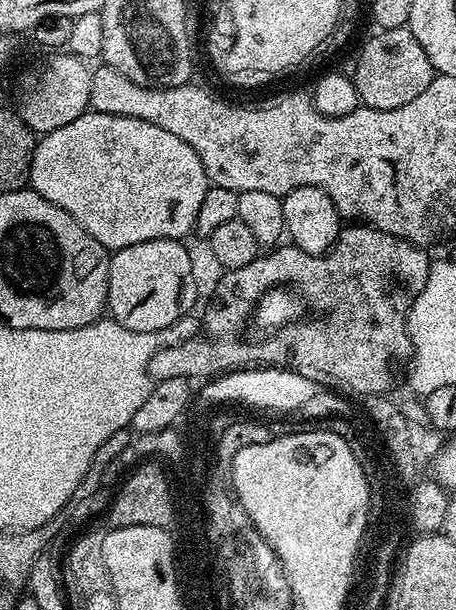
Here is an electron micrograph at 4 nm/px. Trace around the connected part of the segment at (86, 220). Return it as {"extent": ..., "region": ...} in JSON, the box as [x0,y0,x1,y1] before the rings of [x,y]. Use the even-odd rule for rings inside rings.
{"extent":[29,109,208,252],"region":[[[87,109],[74,121],[70,121],[68,125],[62,125],[55,131],[43,134],[37,140],[34,156],[30,162],[29,186],[40,197],[44,197],[44,201],[52,201],[52,205],[64,209],[64,213],[71,215],[89,235],[96,237],[96,241],[100,241],[100,245],[104,245],[111,252],[116,252],[128,245],[140,245],[144,241],[152,241],[153,239],[185,240],[187,238],[185,235],[189,231],[195,230],[194,222],[200,213],[200,205],[204,202],[208,180],[204,165],[200,161],[200,157],[196,157],[194,150],[184,141],[180,141],[180,137],[175,137],[173,133],[167,133],[165,129],[160,129],[160,125],[140,121],[136,117],[116,117],[112,113],[100,113],[93,109]]]}

